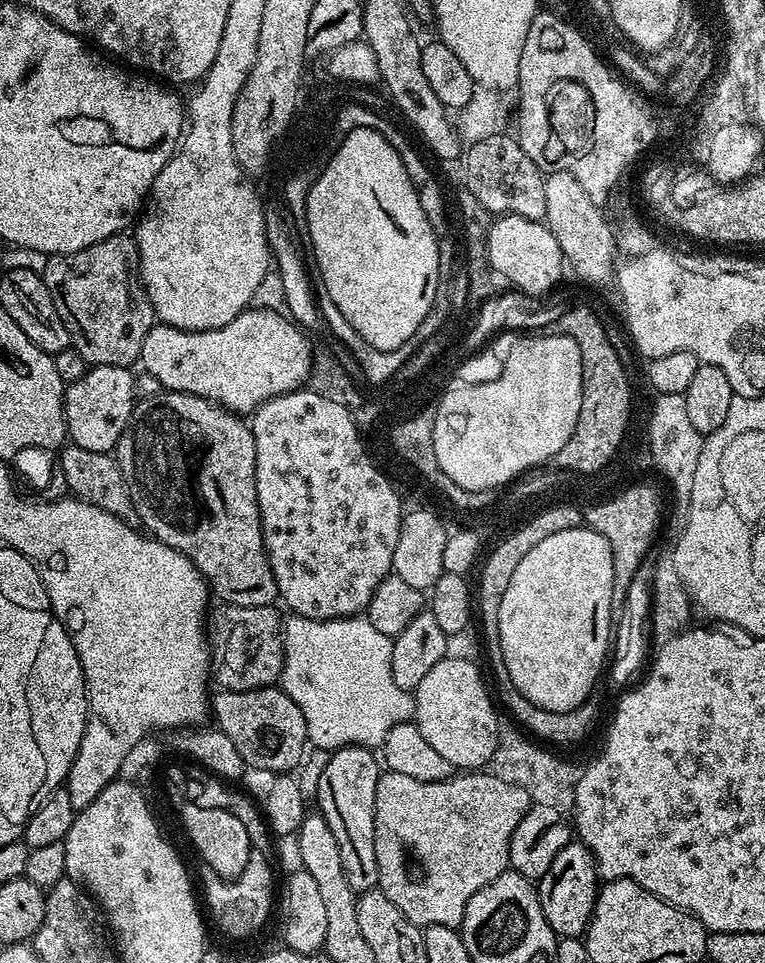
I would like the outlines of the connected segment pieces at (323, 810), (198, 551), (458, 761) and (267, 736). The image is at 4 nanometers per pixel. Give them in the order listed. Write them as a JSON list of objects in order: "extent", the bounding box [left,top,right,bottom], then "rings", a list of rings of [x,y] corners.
[{"extent":[314,744,382,894],"rings":[[[349,744],[346,748],[337,748],[327,757],[324,769],[321,772],[321,776],[316,782],[316,792],[314,795],[314,803],[316,802],[319,815],[324,817],[324,823],[328,826],[328,832],[332,836],[332,841],[336,844],[336,849],[338,850],[338,858],[340,859],[340,865],[342,866],[342,874],[349,882],[349,886],[352,891],[356,894],[361,892],[373,891],[379,885],[380,882],[380,871],[378,870],[378,858],[376,857],[376,831],[374,830],[374,814],[376,813],[376,787],[378,786],[378,778],[380,777],[382,771],[381,761],[378,759],[371,747],[361,746],[359,744]]]},{"extent":[114,390,280,608],"rings":[[[164,390],[159,396],[140,398],[132,410],[132,420],[122,430],[122,438],[118,438],[114,449],[114,455],[122,474],[126,478],[126,486],[130,490],[130,498],[135,515],[144,519],[143,527],[155,539],[161,540],[163,544],[188,556],[196,569],[204,575],[213,589],[220,591],[221,601],[228,604],[237,604],[243,608],[254,606],[275,605],[280,591],[276,585],[276,579],[272,573],[272,567],[268,561],[268,552],[264,549],[264,535],[260,529],[260,507],[258,506],[258,490],[256,489],[256,443],[249,421],[241,418],[237,413],[221,408],[220,405],[204,400],[201,396],[191,396],[185,392],[169,392]]]},{"extent":[414,659,498,770],"rings":[[[442,659],[414,691],[414,723],[417,730],[456,770],[483,769],[493,759],[498,745],[497,709],[493,697],[488,697],[475,666],[471,660]]]},{"extent":[210,687,308,774],"rings":[[[281,687],[244,692],[220,690],[217,693],[210,702],[211,713],[214,718],[216,716],[220,731],[234,743],[249,769],[266,770],[268,774],[286,774],[301,765],[304,748],[308,746],[305,718],[298,704]]]}]

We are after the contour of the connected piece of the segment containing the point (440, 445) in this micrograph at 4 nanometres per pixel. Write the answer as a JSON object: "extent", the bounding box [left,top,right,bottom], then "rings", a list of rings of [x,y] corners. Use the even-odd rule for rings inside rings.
{"extent":[433,334,584,492],"rings":[[[559,334],[522,337],[509,350],[504,365],[498,370],[498,378],[501,383],[490,385],[490,390],[452,392],[450,402],[442,409],[442,416],[433,424],[433,452],[437,464],[457,488],[471,492],[499,489],[535,469],[535,464],[551,461],[558,450],[566,446],[570,434],[574,434],[584,387],[582,354],[578,354],[578,344],[572,338]]]}

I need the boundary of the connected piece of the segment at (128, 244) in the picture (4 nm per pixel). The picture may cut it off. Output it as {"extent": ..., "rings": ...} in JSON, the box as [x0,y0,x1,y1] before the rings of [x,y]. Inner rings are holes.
{"extent":[42,234,158,368],"rings":[[[117,234],[97,244],[86,246],[77,252],[49,255],[45,260],[48,261],[45,262],[44,268],[42,267],[42,275],[50,294],[54,298],[54,302],[58,306],[58,314],[62,314],[62,322],[66,322],[66,330],[70,330],[71,347],[76,348],[78,354],[82,354],[82,358],[86,358],[89,365],[92,366],[105,364],[106,366],[122,366],[126,368],[135,365],[142,354],[142,342],[146,342],[146,334],[150,334],[152,325],[157,323],[158,320],[156,311],[152,309],[152,303],[148,300],[148,291],[144,289],[144,282],[140,278],[140,251],[136,245],[135,235]]]}

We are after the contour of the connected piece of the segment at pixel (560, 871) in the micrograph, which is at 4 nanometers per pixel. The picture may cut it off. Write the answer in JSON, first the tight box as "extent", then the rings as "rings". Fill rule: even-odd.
{"extent":[538,842,601,938],"rings":[[[570,842],[562,850],[558,850],[554,862],[538,880],[542,914],[546,914],[546,922],[550,922],[557,937],[580,938],[585,935],[588,921],[596,911],[598,885],[601,880],[596,868],[596,859],[584,844]]]}

